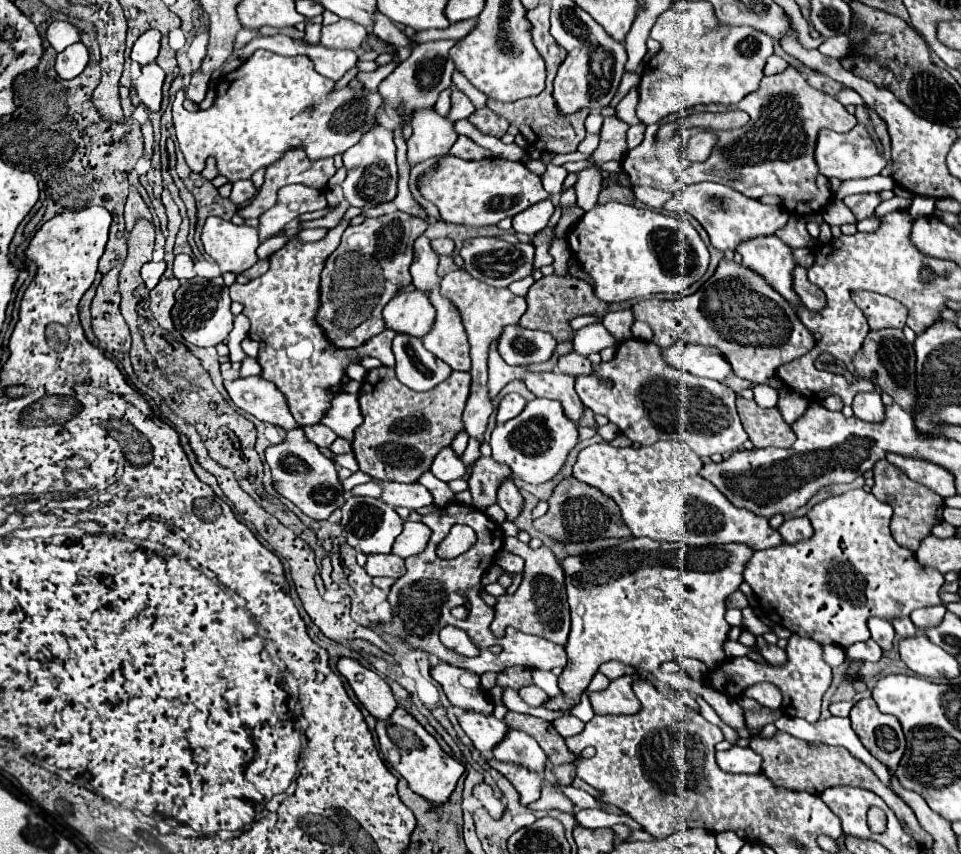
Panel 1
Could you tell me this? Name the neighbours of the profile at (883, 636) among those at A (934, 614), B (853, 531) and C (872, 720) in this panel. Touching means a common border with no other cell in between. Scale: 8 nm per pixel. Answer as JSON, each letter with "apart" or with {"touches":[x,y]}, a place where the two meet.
{"A":"apart","B":{"touches":[871,618]},"C":"apart"}

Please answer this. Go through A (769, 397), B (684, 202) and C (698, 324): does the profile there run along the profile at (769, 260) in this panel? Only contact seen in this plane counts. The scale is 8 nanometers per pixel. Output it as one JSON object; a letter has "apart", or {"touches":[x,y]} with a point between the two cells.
{"A":"apart","B":{"touches":[754,238]},"C":{"touches":[770,286]}}

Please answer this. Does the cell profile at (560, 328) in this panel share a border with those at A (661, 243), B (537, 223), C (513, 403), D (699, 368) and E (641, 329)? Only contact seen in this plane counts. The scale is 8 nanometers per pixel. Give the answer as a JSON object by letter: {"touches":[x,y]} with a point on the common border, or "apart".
{"A":{"touches":[596,296]},"B":"apart","C":"apart","D":"apart","E":"apart"}

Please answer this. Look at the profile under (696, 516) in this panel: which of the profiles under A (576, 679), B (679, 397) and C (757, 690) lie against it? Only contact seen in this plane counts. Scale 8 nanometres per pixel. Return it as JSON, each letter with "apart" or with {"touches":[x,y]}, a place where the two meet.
{"A":{"touches":[694,545]},"B":{"touches":[679,441]},"C":"apart"}

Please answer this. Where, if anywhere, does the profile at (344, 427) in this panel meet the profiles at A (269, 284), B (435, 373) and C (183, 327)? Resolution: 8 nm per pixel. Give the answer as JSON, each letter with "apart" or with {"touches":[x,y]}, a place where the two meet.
{"A":{"touches":[330,405]},"B":"apart","C":"apart"}

